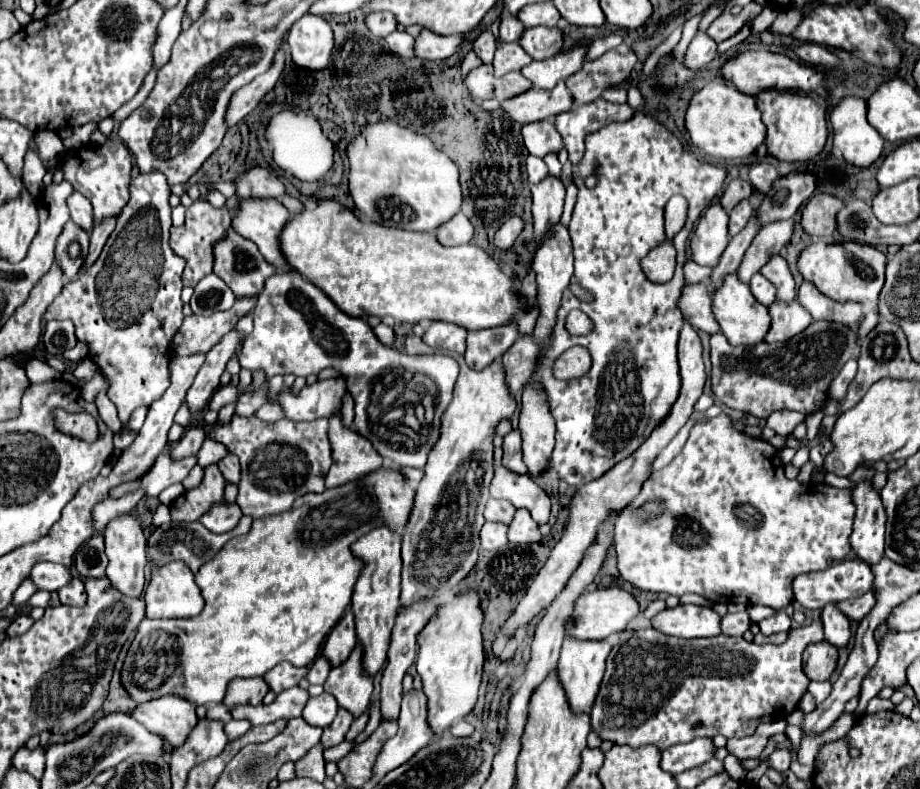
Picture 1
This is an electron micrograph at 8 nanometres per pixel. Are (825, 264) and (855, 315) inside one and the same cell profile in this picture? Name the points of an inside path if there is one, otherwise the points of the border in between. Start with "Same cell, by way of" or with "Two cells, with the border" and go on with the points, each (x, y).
Two cells, with the border (804, 280), (809, 280), (823, 295), (837, 301), (851, 300), (863, 303)

